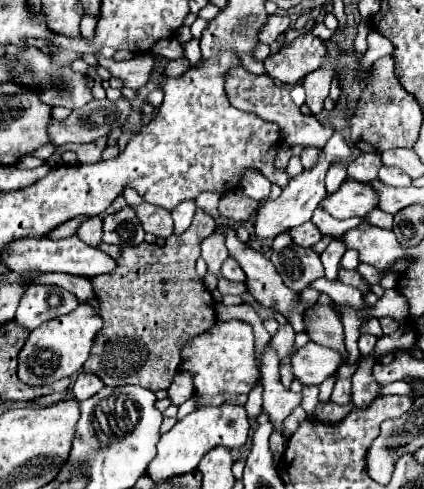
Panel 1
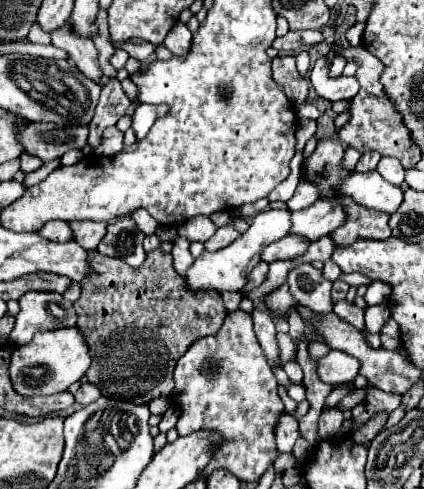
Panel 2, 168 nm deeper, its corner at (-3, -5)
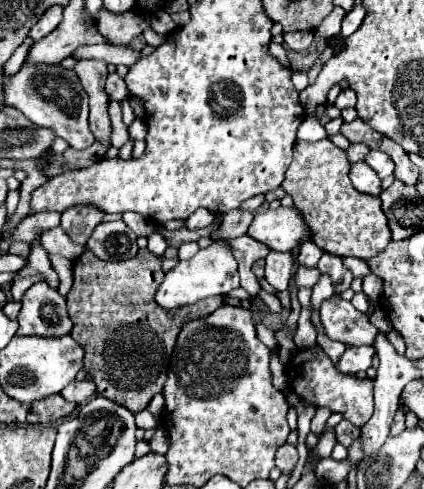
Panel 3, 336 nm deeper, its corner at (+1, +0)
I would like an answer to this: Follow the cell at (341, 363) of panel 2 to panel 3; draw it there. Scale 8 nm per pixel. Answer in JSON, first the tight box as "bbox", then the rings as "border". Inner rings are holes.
{"bbox":[338,346,376,374],"border":[[[348,346],[338,362],[338,370],[344,374],[356,374],[372,366],[376,350],[372,346]]]}

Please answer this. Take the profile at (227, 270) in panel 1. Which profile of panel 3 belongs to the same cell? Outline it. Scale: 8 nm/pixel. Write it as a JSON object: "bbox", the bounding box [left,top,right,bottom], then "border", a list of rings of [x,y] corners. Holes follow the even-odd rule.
{"bbox":[154,244,240,310],"border":[[[212,244],[204,250],[198,250],[198,254],[186,262],[178,262],[170,272],[166,272],[164,282],[160,284],[154,300],[164,310],[182,308],[188,304],[196,304],[198,300],[204,300],[208,296],[222,296],[234,288],[240,286],[238,278],[238,262],[234,260],[232,252],[222,244]]]}

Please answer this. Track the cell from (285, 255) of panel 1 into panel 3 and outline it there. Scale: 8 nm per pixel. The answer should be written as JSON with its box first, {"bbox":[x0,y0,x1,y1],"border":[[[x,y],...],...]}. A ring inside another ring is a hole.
{"bbox":[320,296,376,346],"border":[[[332,296],[320,308],[320,322],[326,336],[348,346],[362,346],[374,342],[376,326],[370,324],[368,316],[358,312],[350,302]]]}

